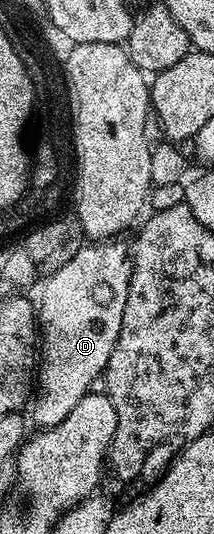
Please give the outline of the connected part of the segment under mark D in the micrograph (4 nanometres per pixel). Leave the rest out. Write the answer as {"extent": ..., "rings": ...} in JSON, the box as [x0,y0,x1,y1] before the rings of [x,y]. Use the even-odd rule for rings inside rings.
{"extent":[29,238,131,430],"rings":[[[114,238],[98,241],[96,244],[82,245],[71,261],[61,266],[55,274],[42,283],[41,296],[37,298],[39,329],[37,385],[30,407],[31,414],[29,413],[30,419],[33,418],[37,424],[36,427],[44,430],[63,422],[83,397],[89,394],[94,381],[100,379],[104,373],[122,326],[131,268],[131,250],[128,243]]]}

